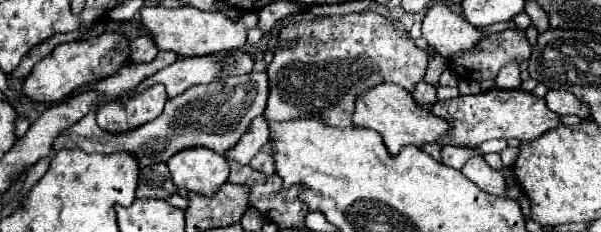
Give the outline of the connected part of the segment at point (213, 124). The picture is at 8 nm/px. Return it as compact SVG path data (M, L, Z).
M257 71L239 75L239 77L213 81L209 85L195 85L177 97L167 99L165 111L155 121L149 121L137 129L131 129L119 135L103 131L95 121L95 113L91 111L73 127L69 127L65 133L61 133L55 139L53 149L61 151L61 149L77 147L87 153L113 153L113 151L125 149L137 155L137 161L141 167L167 161L177 151L195 147L195 145L209 147L215 153L223 155L225 151L235 147L235 141L241 139L241 135L247 129L247 119L255 119L261 113L261 107L267 105L267 93L269 93L267 75Z

